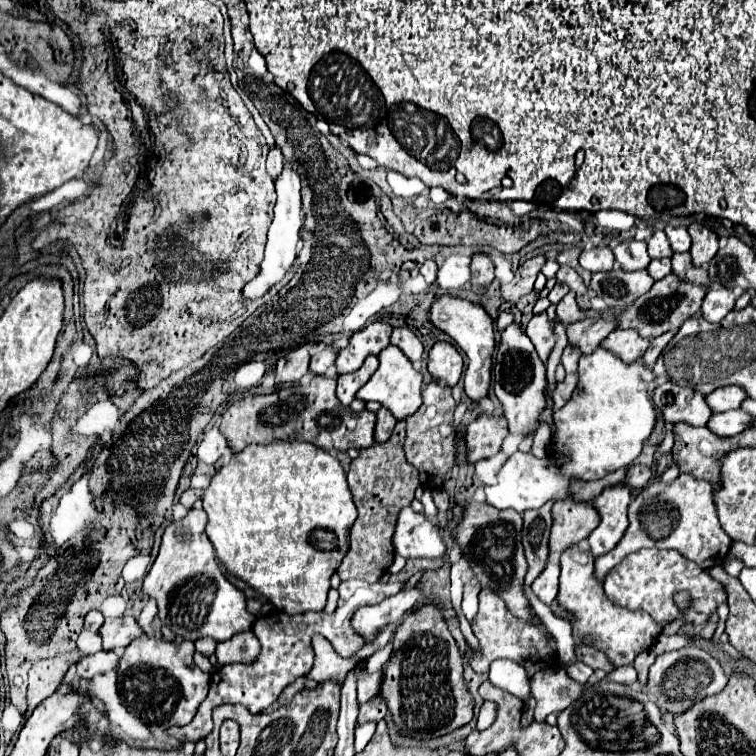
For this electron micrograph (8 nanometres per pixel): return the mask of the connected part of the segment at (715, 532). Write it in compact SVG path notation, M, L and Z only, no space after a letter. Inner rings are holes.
M681 473L673 483L655 481L641 489L641 493L629 505L627 533L615 549L595 559L595 577L603 581L617 563L621 563L629 553L643 547L677 549L683 557L695 561L701 569L721 565L731 549L731 539L719 523L711 485L707 481L699 481Z

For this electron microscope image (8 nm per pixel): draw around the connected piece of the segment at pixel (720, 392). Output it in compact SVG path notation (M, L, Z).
M727 385L727 387L715 389L713 393L705 395L705 401L713 413L719 413L719 411L729 411L729 409L739 409L739 405L745 397L747 395L741 387Z

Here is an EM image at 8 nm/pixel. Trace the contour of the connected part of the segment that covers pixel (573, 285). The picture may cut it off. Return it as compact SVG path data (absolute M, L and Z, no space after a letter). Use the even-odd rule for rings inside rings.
M561 267L561 269L559 269L559 273L557 273L557 283L569 285L569 289L577 293L577 301L579 301L579 305L581 305L583 309L589 309L589 307L591 307L591 305L589 305L587 287L583 285L581 277L579 277L571 267Z

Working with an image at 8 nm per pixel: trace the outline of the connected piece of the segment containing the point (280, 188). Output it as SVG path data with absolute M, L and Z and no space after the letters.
M285 163L283 173L277 177L275 181L275 191L277 191L277 203L275 203L275 217L273 223L269 227L267 233L267 245L265 245L265 259L259 267L257 277L251 281L251 285L243 287L243 297L245 299L261 299L275 283L279 283L287 271L291 269L291 265L295 263L297 257L297 243L299 243L299 231L303 225L303 213L301 213L301 177L297 175L297 171L291 169L289 163Z

